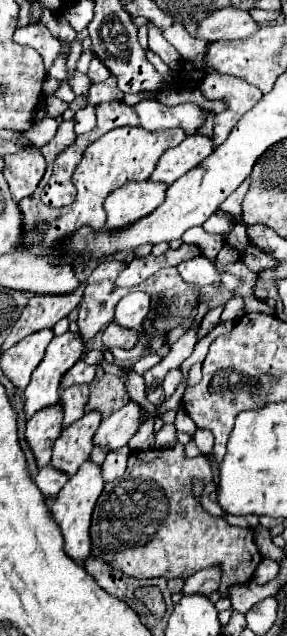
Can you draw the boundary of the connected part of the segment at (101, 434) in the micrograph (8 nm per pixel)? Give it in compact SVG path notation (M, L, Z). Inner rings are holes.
M129 400L127 406L123 406L119 412L111 414L101 422L101 426L93 436L93 446L109 448L109 450L117 450L125 446L141 426L139 414L141 414L141 406Z

